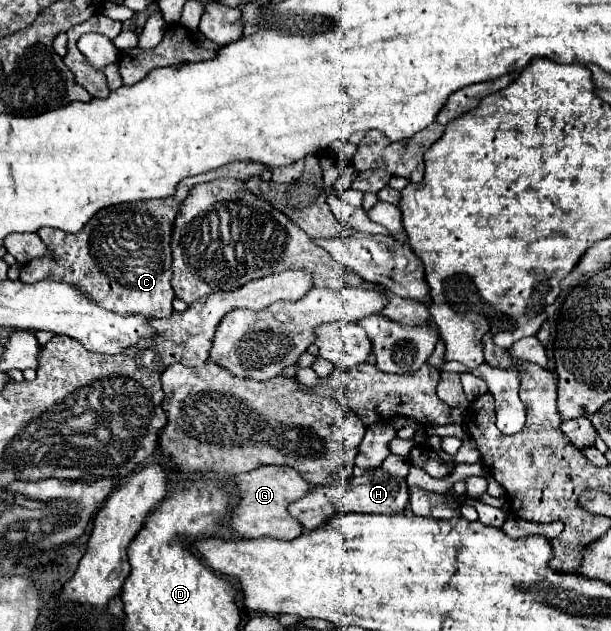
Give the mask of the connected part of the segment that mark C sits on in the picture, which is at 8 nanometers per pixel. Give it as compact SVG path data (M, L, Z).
M229 163L227 167L203 173L197 177L183 179L175 195L165 199L121 203L97 211L79 233L63 233L59 229L43 227L39 237L53 251L53 257L43 257L27 263L21 269L23 283L37 281L61 281L77 287L85 297L93 299L99 307L119 315L147 315L147 317L169 317L173 313L171 301L175 299L171 287L171 229L181 201L187 197L193 185L215 181L223 177L235 177L247 181L249 177L261 175L263 165L257 163Z

